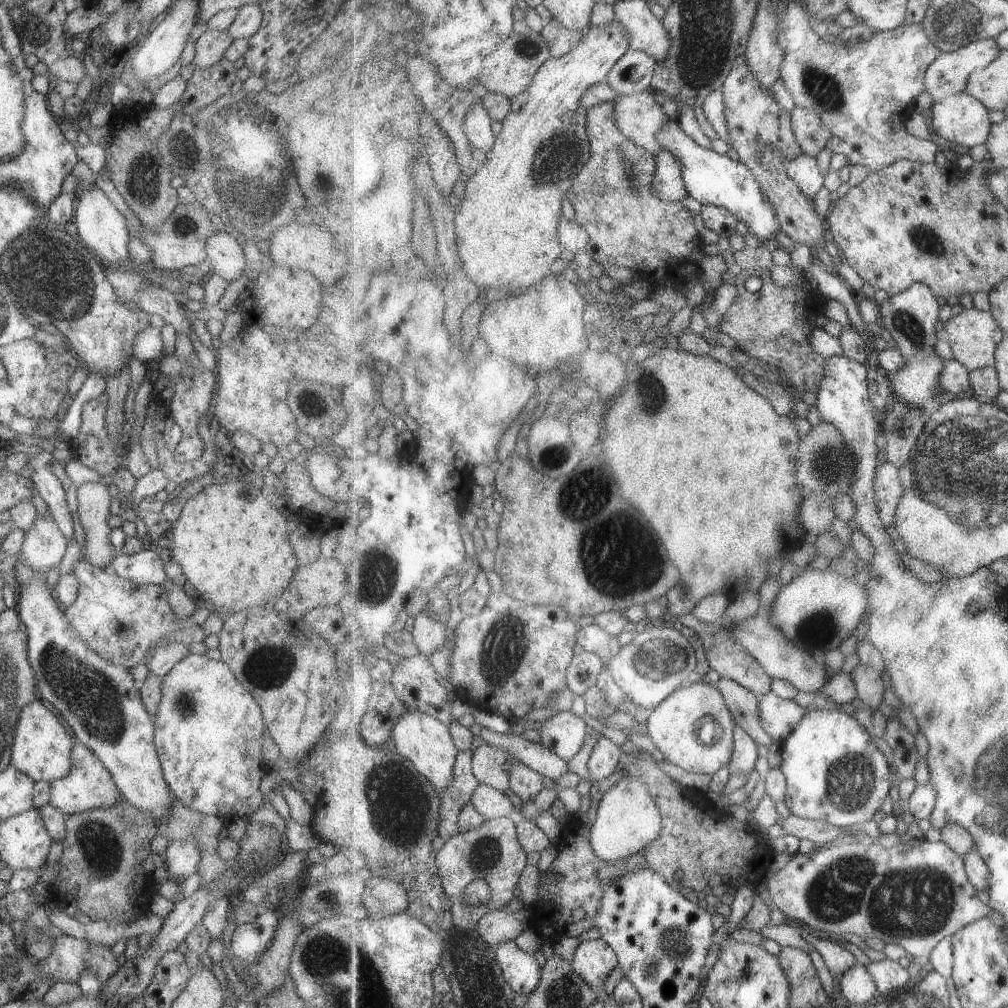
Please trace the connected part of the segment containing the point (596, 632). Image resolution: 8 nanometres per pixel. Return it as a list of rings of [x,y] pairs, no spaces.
[[[593,623],[579,629],[577,646],[584,651],[598,654],[605,660],[616,654],[617,647],[621,647],[622,644],[620,644],[617,636],[609,634],[609,631]]]

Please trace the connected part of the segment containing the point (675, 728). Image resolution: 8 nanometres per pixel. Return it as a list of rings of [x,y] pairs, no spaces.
[[[708,682],[686,684],[672,692],[671,696],[654,712],[648,721],[648,734],[664,755],[664,759],[692,774],[716,777],[724,768],[731,766],[737,743],[735,742],[735,717],[722,692]]]

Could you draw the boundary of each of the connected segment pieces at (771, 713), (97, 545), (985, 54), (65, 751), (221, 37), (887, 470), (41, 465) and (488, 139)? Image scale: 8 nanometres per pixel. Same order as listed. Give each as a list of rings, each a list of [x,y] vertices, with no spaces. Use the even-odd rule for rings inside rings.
[[[775,691],[768,692],[761,701],[762,725],[776,742],[785,742],[809,712],[798,701],[783,698]]]
[[[86,482],[78,488],[78,514],[86,532],[86,550],[84,550],[83,556],[89,564],[107,570],[110,570],[111,561],[116,556],[111,544],[111,529],[108,526],[111,502],[109,488],[102,482]]]
[[[997,39],[975,41],[961,50],[945,53],[927,74],[927,90],[935,102],[967,93],[973,74],[997,62],[1002,54]]]
[[[37,698],[24,706],[19,715],[11,751],[11,766],[26,774],[34,783],[47,781],[50,784],[69,774],[74,746],[70,734],[66,733],[66,728],[56,718],[56,714]]]
[[[207,30],[196,42],[196,56],[193,64],[196,69],[206,69],[224,58],[226,50],[231,46],[234,38],[227,31]]]
[[[888,460],[879,467],[876,484],[877,502],[880,515],[886,527],[897,525],[897,511],[905,498],[905,486],[901,478],[901,469]]]
[[[36,454],[31,457],[28,466],[34,468],[32,480],[38,494],[44,499],[49,507],[49,512],[53,520],[56,522],[58,529],[62,535],[70,540],[74,539],[74,528],[71,511],[66,501],[66,494],[62,487],[62,482],[53,474],[51,468],[47,468],[46,464],[50,460],[49,456]]]
[[[484,102],[477,103],[467,115],[465,132],[476,149],[490,153],[497,144],[496,132],[492,128],[494,120],[486,109]]]

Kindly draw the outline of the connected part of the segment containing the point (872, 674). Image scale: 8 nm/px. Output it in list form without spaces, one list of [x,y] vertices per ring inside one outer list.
[[[860,664],[852,674],[859,690],[858,699],[863,701],[866,707],[879,709],[880,704],[884,703],[886,694],[886,682],[882,680],[881,674],[872,667]]]

